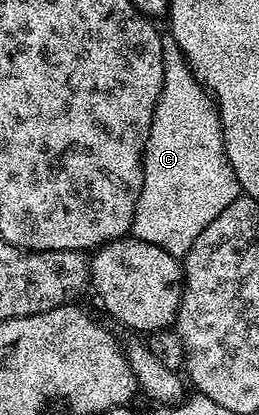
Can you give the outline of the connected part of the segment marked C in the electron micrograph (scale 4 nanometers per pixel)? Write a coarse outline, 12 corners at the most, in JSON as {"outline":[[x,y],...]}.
{"outline":[[165,43],[131,235],[183,258],[239,195],[220,113]]}

